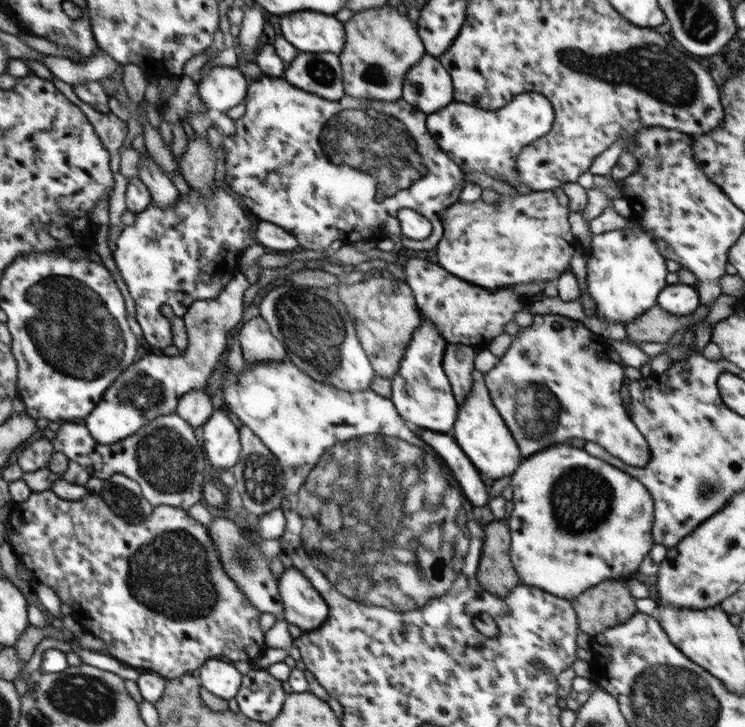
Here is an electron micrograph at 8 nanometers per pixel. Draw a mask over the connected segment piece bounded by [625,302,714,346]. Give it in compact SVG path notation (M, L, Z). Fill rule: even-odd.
M713 303L710 306L700 304L698 310L688 316L670 314L654 304L642 316L626 322L626 341L636 346L641 342L668 342L678 330L691 329L692 326L700 324L703 318L707 318Z

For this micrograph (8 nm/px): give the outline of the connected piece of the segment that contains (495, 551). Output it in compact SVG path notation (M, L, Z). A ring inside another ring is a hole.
M508 517L495 519L483 528L486 535L478 563L478 582L494 596L506 597L521 582L510 560Z

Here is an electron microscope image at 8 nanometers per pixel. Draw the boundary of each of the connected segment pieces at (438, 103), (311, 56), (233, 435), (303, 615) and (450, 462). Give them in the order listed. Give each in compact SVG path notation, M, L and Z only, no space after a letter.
M426 53L408 70L403 82L402 98L426 114L438 112L440 108L455 101L451 76L440 66L437 57Z
M299 51L287 65L282 78L292 86L330 101L344 96L343 70L339 55Z
M212 412L204 427L204 454L220 470L231 470L240 460L242 450L239 429L224 412Z
M294 566L285 569L278 586L284 603L282 620L296 625L303 632L316 630L326 621L328 605L302 571Z
M406 421L411 432L422 438L428 446L434 449L436 457L443 466L447 466L452 476L456 478L458 484L471 504L484 506L489 502L488 490L482 480L482 474L476 470L476 466L470 462L467 454L460 448L452 433L439 433L438 431L419 428Z

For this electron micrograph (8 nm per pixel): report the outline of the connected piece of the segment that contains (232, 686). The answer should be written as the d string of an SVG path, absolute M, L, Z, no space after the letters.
M210 659L196 672L200 685L227 701L237 696L243 675L232 662Z

